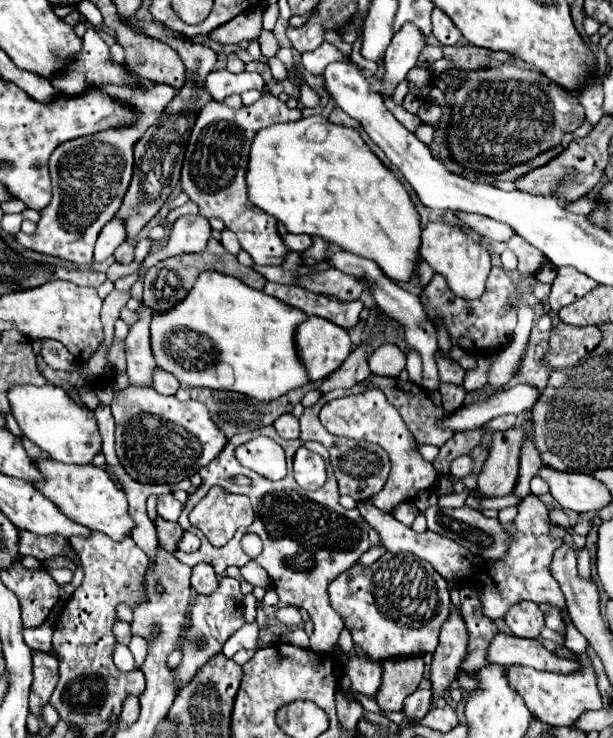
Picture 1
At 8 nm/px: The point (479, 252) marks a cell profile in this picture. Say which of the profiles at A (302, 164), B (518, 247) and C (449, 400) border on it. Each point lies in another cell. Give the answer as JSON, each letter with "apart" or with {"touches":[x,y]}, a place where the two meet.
{"A":{"touches":[420,242]},"B":"apart","C":"apart"}

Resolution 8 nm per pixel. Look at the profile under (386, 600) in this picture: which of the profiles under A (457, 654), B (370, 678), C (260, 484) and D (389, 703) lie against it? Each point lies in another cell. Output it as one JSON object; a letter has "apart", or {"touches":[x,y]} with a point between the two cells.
{"A":{"touches":[440,631]},"B":{"touches":[373,659]},"C":{"touches":[329,597]},"D":{"touches":[401,657]}}

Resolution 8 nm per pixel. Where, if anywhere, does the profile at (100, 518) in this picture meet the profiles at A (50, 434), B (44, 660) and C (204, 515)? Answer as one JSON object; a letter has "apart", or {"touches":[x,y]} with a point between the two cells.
{"A":{"touches":[69,463]},"B":"apart","C":"apart"}

